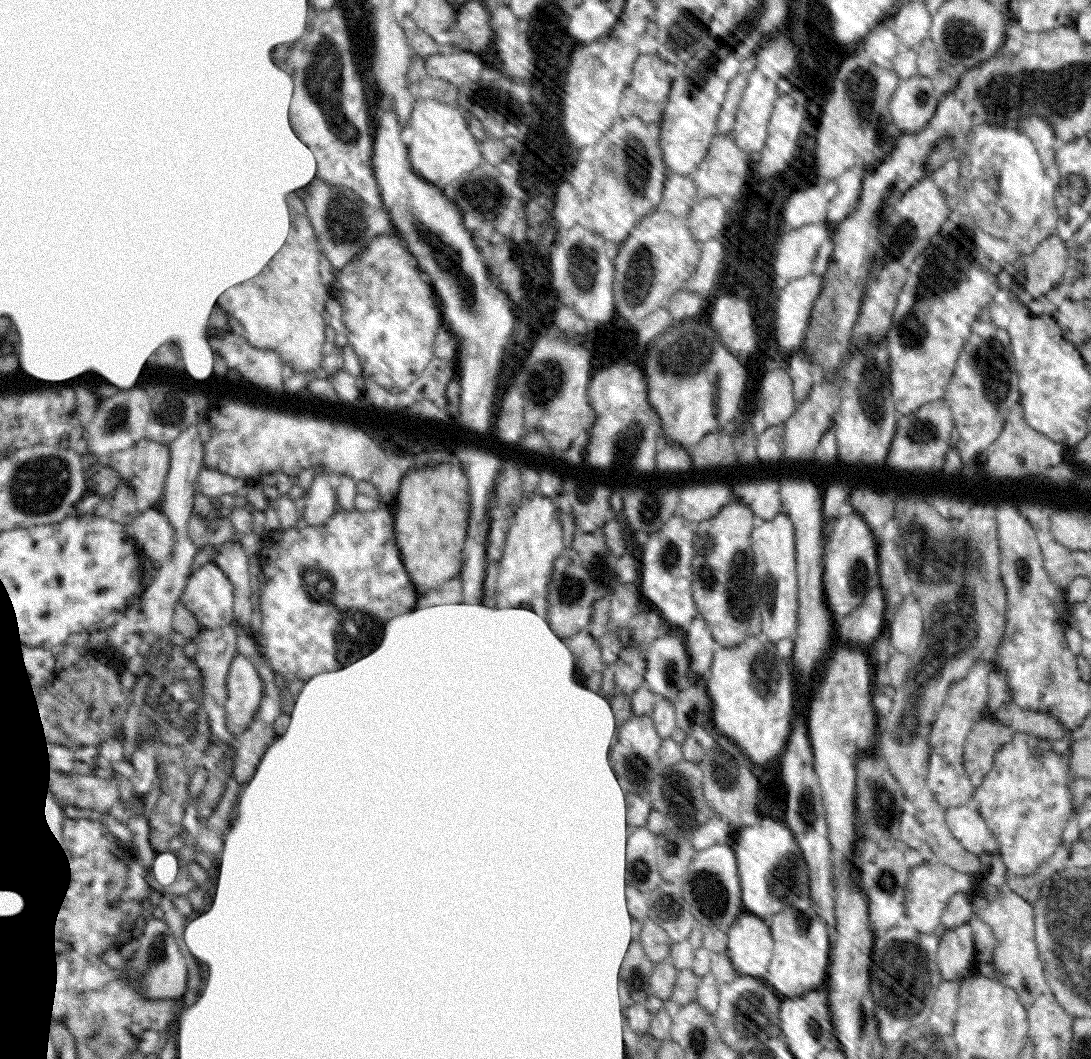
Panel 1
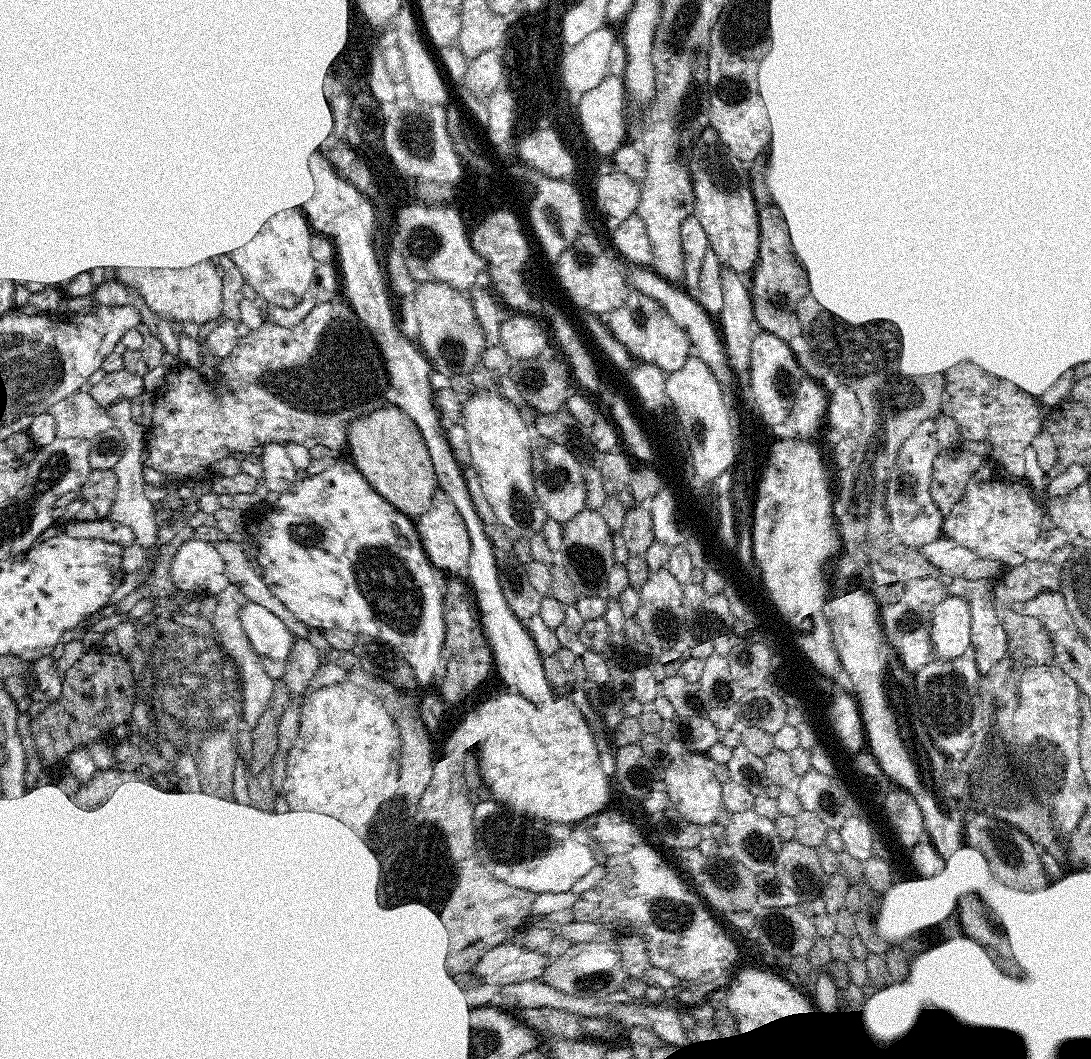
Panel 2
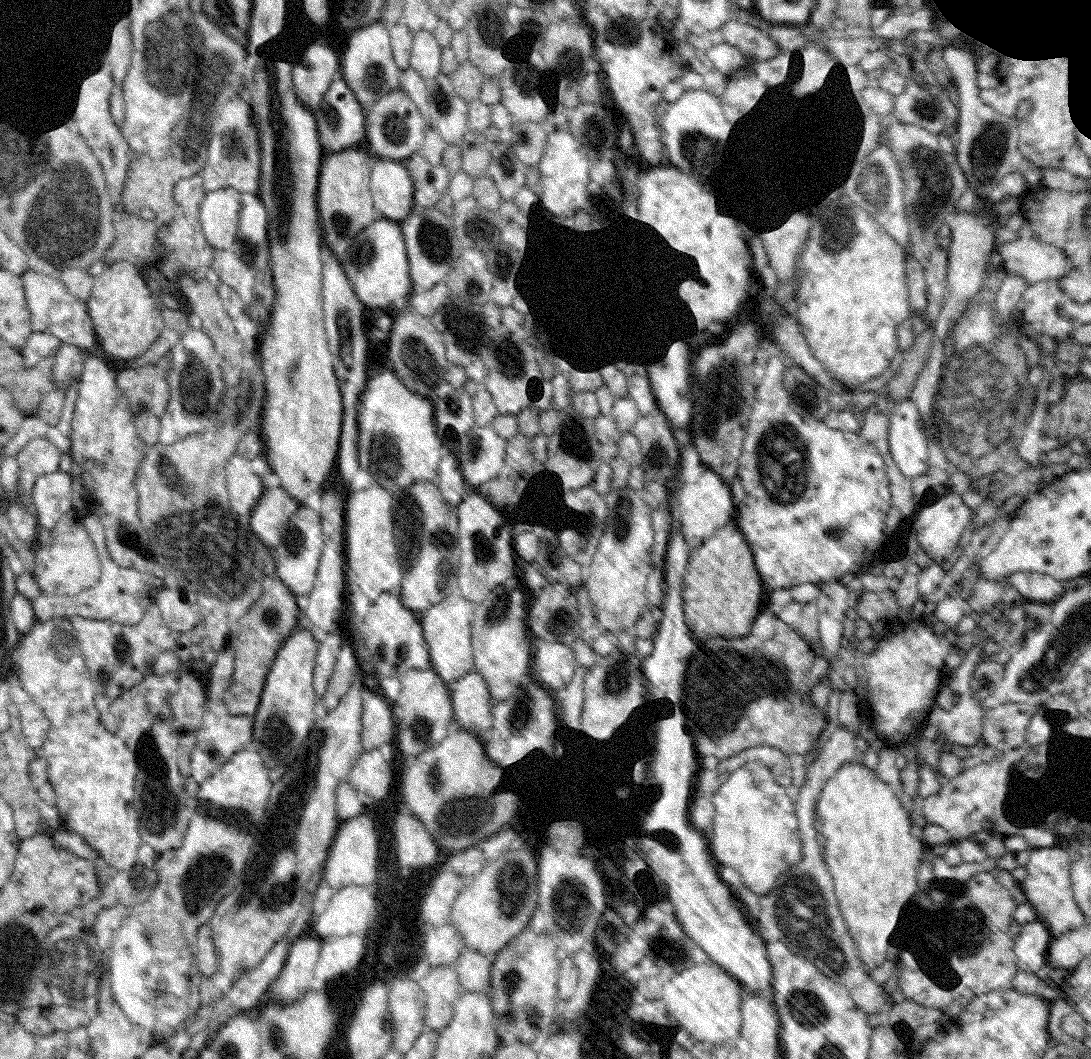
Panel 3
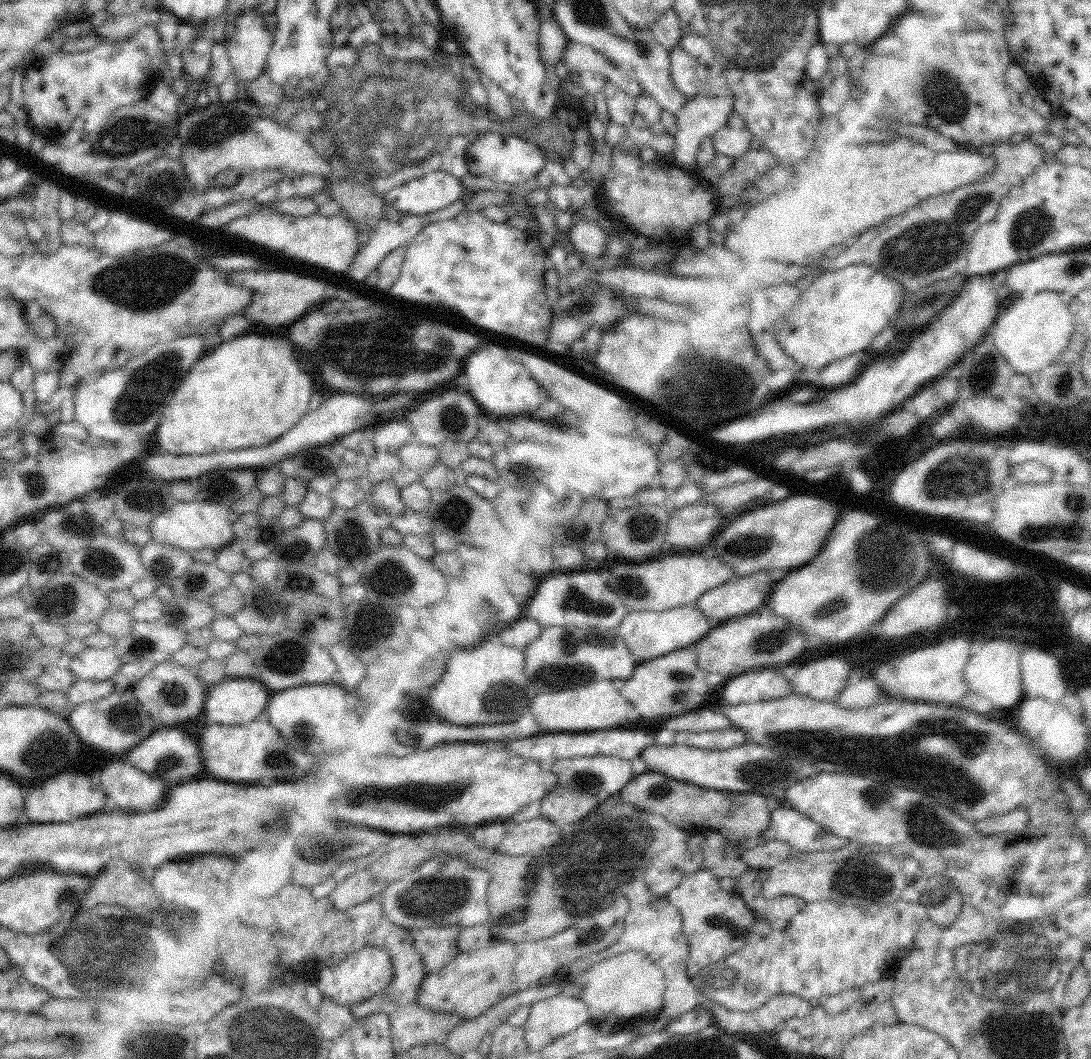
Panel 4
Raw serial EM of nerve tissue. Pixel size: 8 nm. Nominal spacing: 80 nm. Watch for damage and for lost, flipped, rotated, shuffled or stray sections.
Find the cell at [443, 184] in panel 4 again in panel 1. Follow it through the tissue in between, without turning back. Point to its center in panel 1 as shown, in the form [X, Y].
[244, 693]

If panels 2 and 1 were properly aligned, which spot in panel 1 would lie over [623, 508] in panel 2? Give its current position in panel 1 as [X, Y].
[624, 636]

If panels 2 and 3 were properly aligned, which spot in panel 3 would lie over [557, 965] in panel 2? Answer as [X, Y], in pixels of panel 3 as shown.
[720, 23]

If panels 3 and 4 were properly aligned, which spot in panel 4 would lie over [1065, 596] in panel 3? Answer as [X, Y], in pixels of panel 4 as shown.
[562, 24]

